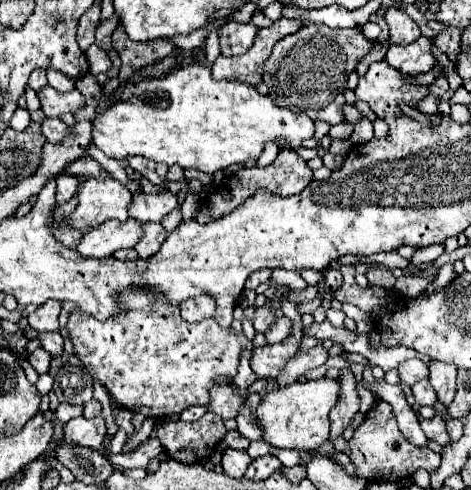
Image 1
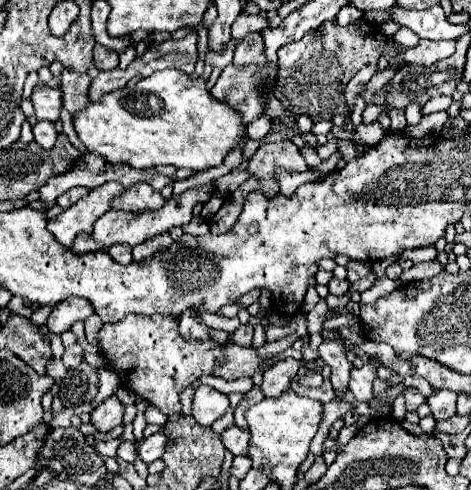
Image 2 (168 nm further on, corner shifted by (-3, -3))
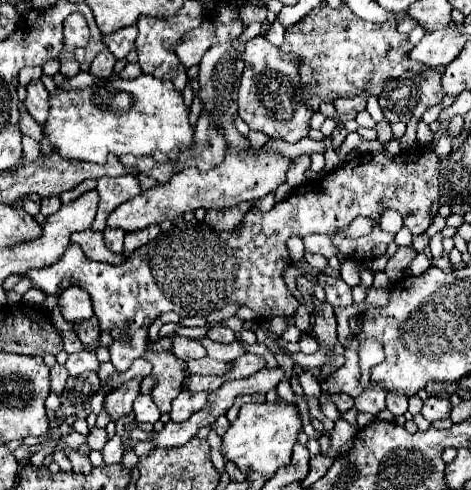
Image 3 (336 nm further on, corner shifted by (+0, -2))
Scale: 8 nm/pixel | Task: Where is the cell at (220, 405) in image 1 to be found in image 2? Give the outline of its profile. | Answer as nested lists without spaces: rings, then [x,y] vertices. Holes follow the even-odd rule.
[[[207,385],[197,387],[197,391],[193,395],[191,415],[199,425],[209,427],[213,421],[223,417],[225,411],[227,411],[227,395],[215,391],[213,387],[207,387]]]

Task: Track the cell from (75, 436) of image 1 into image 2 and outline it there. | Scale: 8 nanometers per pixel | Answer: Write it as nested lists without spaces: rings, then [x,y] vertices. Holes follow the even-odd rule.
[[[111,395],[91,413],[91,423],[97,427],[97,431],[111,431],[117,425],[123,425],[123,413],[125,405],[115,395]]]

